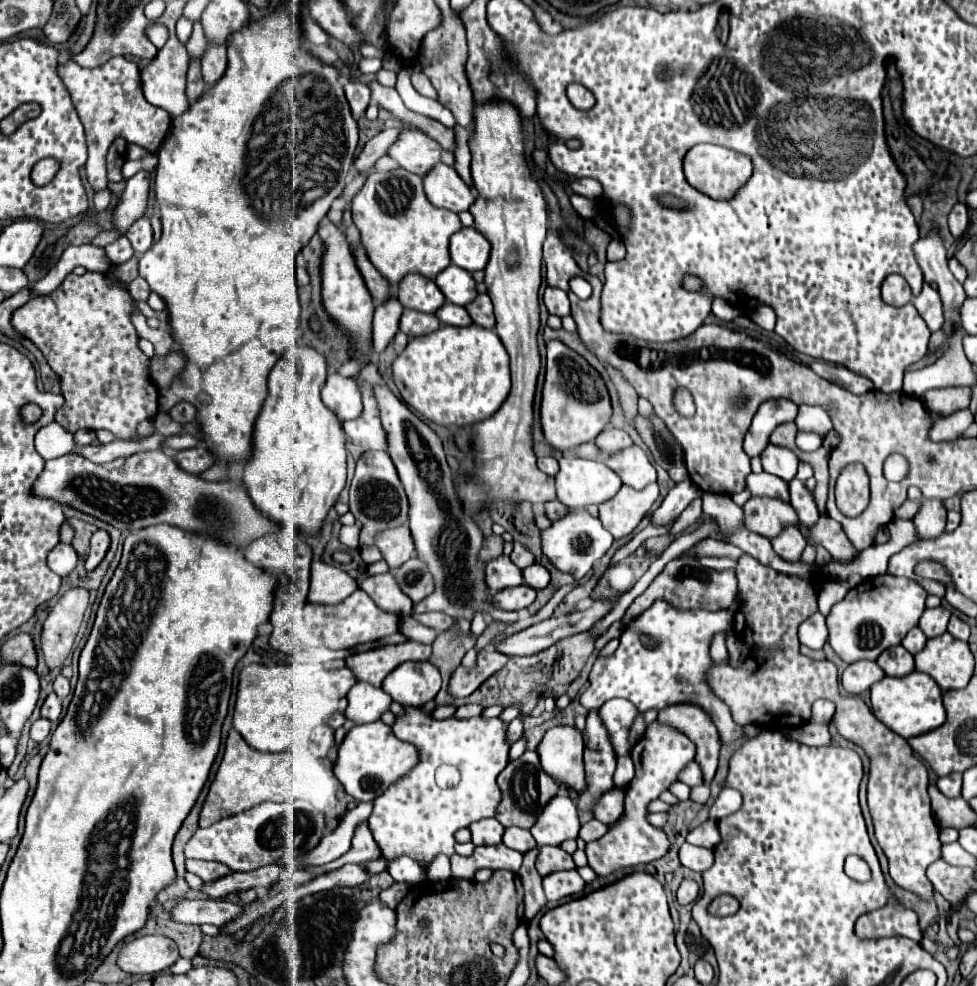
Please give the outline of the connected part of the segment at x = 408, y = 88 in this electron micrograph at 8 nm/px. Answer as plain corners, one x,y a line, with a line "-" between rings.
401,70
401,72
397,74
397,86
395,86
395,88
397,88
399,96
403,98
403,102
405,102
405,106
407,106
409,110
419,112
419,114
429,116
429,118
435,118
435,120
443,122
443,124
449,126
449,128
457,126
457,120
455,120
455,116
453,116
453,112
447,110
441,102
435,102
435,100
429,100
429,98
417,94
417,90
411,86
409,74
407,74
405,70

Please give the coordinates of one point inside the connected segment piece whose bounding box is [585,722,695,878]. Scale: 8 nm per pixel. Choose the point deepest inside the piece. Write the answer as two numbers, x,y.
660,757

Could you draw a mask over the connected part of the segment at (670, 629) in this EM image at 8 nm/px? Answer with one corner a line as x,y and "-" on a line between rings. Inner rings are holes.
657,600
649,610
645,610
637,620
633,620
633,624
625,628
625,632
621,634
621,646
611,658
595,660
589,674
589,688
581,694
579,702
587,710
601,708
601,704
611,698
625,698
633,702
639,710
667,708
673,704
697,704
711,716
723,744
739,740
745,726
737,724
731,718
729,706
723,704
721,698
713,696
707,684
707,672
709,666
713,666
713,660
709,656
709,644
717,632
729,630
731,622
731,610
681,612
667,602
-
643,632
659,640
655,650
647,650
639,642
639,636

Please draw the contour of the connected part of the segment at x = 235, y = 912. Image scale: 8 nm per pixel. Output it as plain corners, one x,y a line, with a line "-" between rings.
181,900
173,910
171,918
185,924
213,924
223,928
223,924
229,924
241,916
245,908
227,900

